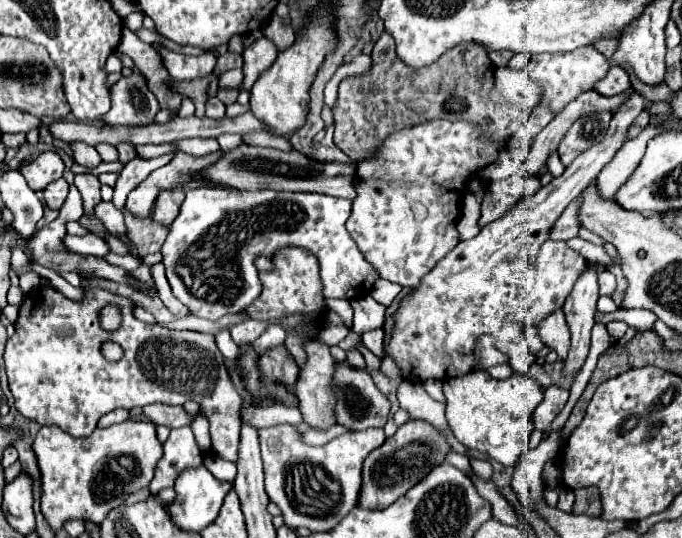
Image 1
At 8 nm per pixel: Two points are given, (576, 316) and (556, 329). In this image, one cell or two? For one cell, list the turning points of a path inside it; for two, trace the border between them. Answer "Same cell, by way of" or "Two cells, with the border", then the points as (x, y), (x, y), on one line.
Two cells, with the border (562, 310), (562, 312), (565, 314), (566, 324), (569, 326), (571, 340), (571, 348), (568, 354), (568, 358), (566, 358), (566, 361), (564, 362)

